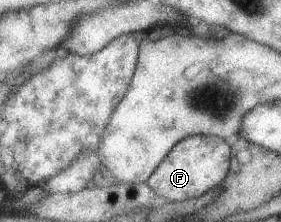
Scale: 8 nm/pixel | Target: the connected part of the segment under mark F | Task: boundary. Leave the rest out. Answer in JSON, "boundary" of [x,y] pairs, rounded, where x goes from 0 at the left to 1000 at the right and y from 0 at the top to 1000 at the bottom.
{"boundary":[[[694,608],[644,631],[537,788],[527,824],[580,905],[673,905],[765,856],[815,793],[826,644],[765,608]]]}

